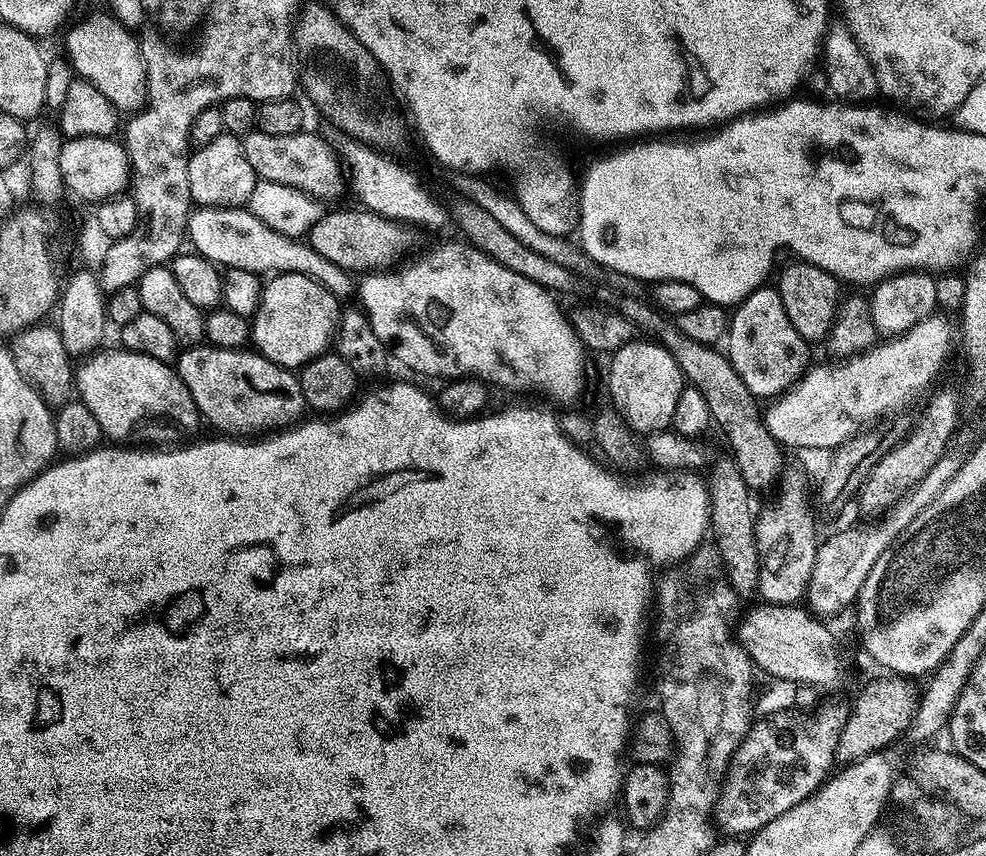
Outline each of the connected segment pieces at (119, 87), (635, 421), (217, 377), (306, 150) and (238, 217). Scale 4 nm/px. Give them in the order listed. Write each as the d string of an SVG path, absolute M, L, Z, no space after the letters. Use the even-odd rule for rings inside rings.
M101 10L76 24L64 36L66 59L79 79L89 80L124 114L135 114L148 102L146 66L140 53L140 41L129 29Z
M634 338L629 344L611 353L608 364L608 392L612 395L611 407L620 413L620 417L632 427L637 434L653 434L665 431L674 418L674 406L678 406L678 398L686 386L682 370L670 353L648 338Z
M247 347L184 348L174 367L182 382L186 382L186 390L190 390L190 398L194 398L201 417L220 431L217 433L239 434L244 438L253 434L268 434L297 423L305 415L306 405L299 375Z
M259 130L248 132L242 137L242 154L246 154L257 178L294 186L310 196L328 202L344 186L346 188L341 157L322 137L308 131L301 130L294 134L266 134Z
M195 207L188 218L187 239L191 247L201 256L222 268L250 270L259 276L282 273L302 274L304 277L318 281L337 298L345 298L344 296L351 290L353 293L354 290L354 280L352 284L353 277L349 271L326 260L307 241L272 230L247 207Z

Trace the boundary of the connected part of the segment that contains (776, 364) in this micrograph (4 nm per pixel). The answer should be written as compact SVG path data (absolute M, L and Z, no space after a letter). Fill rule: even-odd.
M765 286L751 292L741 304L731 309L726 337L726 355L734 370L746 384L746 389L755 398L775 398L787 392L808 371L809 341L794 330L794 322L782 306L780 291L774 286Z

